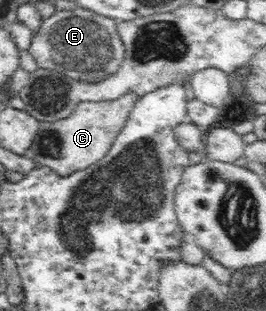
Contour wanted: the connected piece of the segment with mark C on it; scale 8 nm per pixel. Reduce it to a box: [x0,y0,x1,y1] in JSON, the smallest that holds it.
[24,93,137,177]

